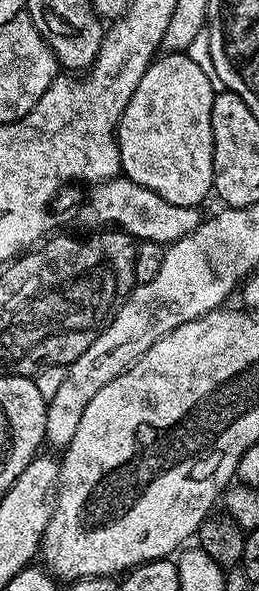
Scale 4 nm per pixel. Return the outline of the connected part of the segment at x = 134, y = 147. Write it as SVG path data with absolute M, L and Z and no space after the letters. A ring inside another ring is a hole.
M167 52L156 57L145 76L141 76L141 84L137 84L137 92L133 92L119 121L117 141L122 173L157 192L169 204L203 204L215 185L211 117L216 93L187 53Z

